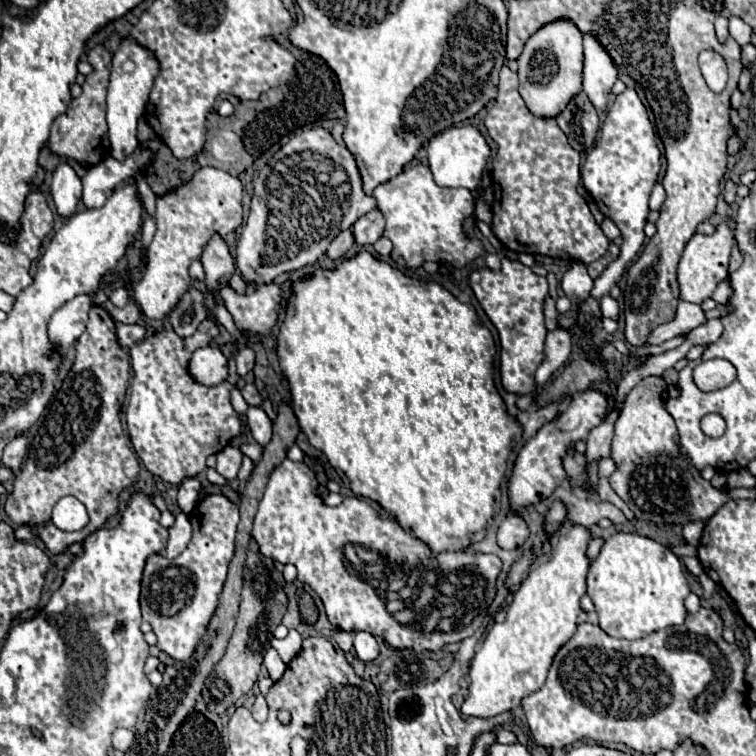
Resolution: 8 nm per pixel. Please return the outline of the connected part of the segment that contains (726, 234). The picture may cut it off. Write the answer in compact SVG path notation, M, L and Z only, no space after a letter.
M726 220L714 228L714 234L706 236L706 234L696 232L688 240L686 250L684 250L680 264L678 264L678 284L680 284L680 298L682 300L700 304L702 300L706 300L714 294L716 286L728 276L728 260L730 260L732 246L734 246L734 234L732 234L730 222L726 222Z

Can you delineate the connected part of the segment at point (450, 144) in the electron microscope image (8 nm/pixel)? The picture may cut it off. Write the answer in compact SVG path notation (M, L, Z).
M452 126L436 134L428 142L428 162L438 186L448 188L468 188L474 192L476 202L482 198L482 172L490 158L490 146L476 126Z

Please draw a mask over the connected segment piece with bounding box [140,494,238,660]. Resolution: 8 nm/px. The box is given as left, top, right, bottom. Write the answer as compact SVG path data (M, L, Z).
M222 494L204 498L192 512L190 522L194 528L192 540L186 550L170 560L164 556L150 556L144 568L140 606L146 622L152 624L158 636L158 648L174 660L186 660L194 652L194 646L206 634L210 614L218 604L218 594L226 580L228 564L234 554L234 536L238 526L238 506Z

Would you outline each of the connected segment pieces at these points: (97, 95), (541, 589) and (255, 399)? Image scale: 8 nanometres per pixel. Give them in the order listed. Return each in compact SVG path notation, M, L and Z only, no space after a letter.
M96 44L88 52L88 62L92 64L94 70L92 74L86 76L86 82L82 84L82 96L74 98L68 110L54 120L52 134L48 140L48 148L52 154L60 158L76 160L86 168L96 166L110 156L108 126L106 126L106 90L108 90L108 78L110 78L110 66L112 66L110 60L112 60L112 54L102 44Z
M572 524L554 546L548 560L532 570L516 590L508 606L506 620L502 624L494 624L486 640L476 650L462 714L490 718L500 712L514 710L526 694L532 694L542 686L556 652L574 636L576 630L580 598L586 594L586 574L590 568L590 558L586 556L590 538L588 528Z
M246 384L246 386L242 388L242 396L244 396L244 400L246 400L250 406L260 406L260 404L262 404L262 396L258 394L258 390L256 390L254 384Z

